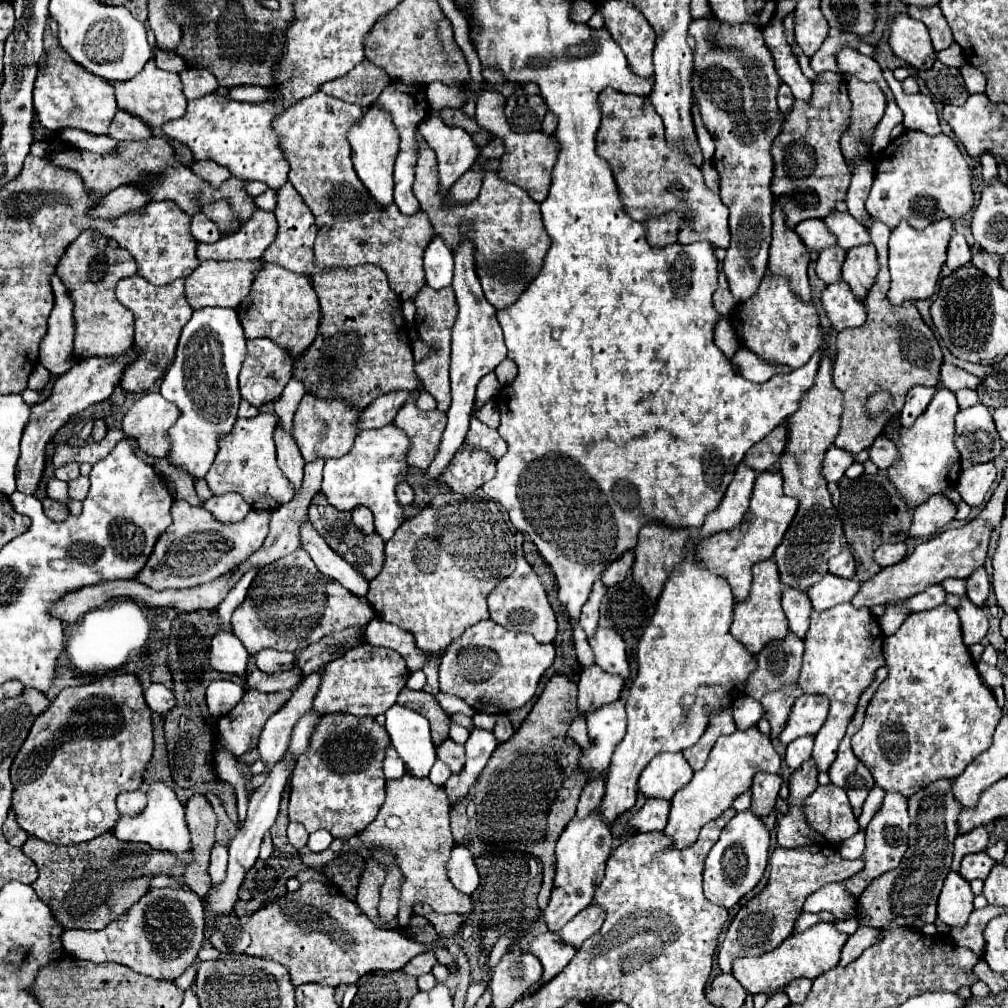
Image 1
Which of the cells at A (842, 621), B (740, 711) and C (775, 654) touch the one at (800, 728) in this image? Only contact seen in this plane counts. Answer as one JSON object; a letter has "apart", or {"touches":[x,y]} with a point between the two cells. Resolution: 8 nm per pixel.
{"A":{"touches":[828,707]},"B":"apart","C":{"touches":[788,715]}}

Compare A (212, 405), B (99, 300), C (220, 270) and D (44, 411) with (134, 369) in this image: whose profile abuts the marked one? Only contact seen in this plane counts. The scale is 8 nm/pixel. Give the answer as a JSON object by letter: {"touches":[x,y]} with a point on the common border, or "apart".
{"A":{"touches":[177,344]},"B":{"touches":[126,307]},"C":{"touches":[186,295]},"D":{"touches":[126,364]}}

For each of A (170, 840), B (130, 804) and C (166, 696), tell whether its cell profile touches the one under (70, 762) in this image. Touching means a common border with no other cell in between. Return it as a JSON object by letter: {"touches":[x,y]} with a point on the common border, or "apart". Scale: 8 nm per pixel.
{"A":{"touches":[115,822]},"B":{"touches":[121,792]},"C":{"touches":[144,701]}}

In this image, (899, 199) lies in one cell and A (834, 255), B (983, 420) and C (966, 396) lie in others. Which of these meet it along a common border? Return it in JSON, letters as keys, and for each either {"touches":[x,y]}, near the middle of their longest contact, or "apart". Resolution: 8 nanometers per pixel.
{"A":"apart","B":"apart","C":"apart"}

